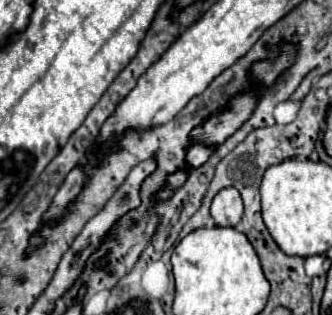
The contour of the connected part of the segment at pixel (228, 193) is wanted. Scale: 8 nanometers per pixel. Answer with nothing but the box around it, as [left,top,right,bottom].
[210,188,244,226]

